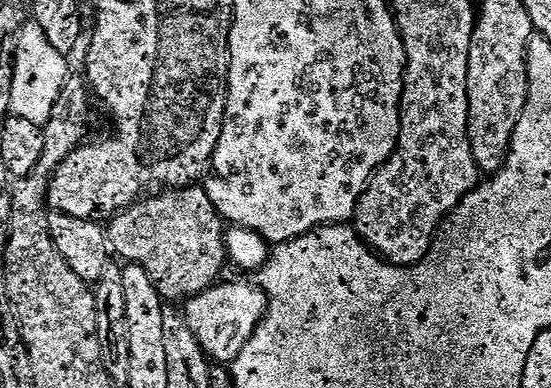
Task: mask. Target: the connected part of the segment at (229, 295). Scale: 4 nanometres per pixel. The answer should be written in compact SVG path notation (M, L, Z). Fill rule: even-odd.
M225 282L189 299L184 309L186 325L198 338L203 351L213 361L215 358L218 364L229 363L233 355L240 353L242 344L254 334L255 327L262 322L268 309L266 294L256 284L248 286L244 282Z

